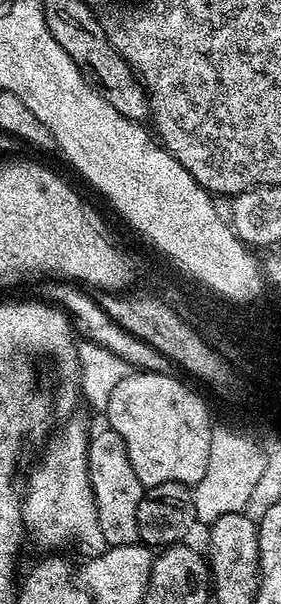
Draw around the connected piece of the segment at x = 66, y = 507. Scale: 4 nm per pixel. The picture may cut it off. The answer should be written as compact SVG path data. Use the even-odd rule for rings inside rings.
M76 421L59 427L60 435L47 443L44 459L33 468L28 478L28 494L26 490L22 498L24 528L36 537L44 552L60 552L71 542L81 542L89 550L87 553L95 556L105 549L100 547L102 528L98 524L96 501L88 479L90 434L84 431L82 423Z

